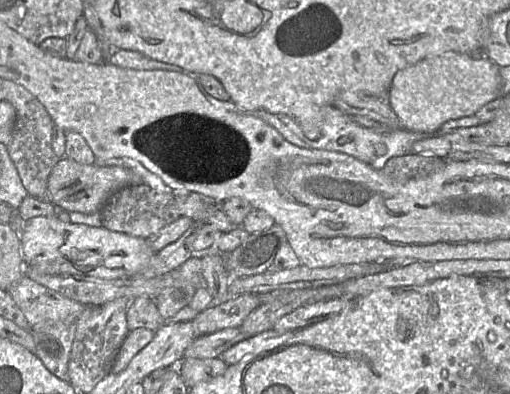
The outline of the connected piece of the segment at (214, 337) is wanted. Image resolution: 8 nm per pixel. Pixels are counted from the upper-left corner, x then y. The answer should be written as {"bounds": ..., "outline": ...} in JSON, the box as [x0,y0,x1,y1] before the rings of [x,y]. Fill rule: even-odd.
{"bounds":[183,327,243,358],"outline":[[[238,327],[225,328],[196,338],[184,351],[183,358],[219,358],[225,350],[242,339],[243,334]]]}

